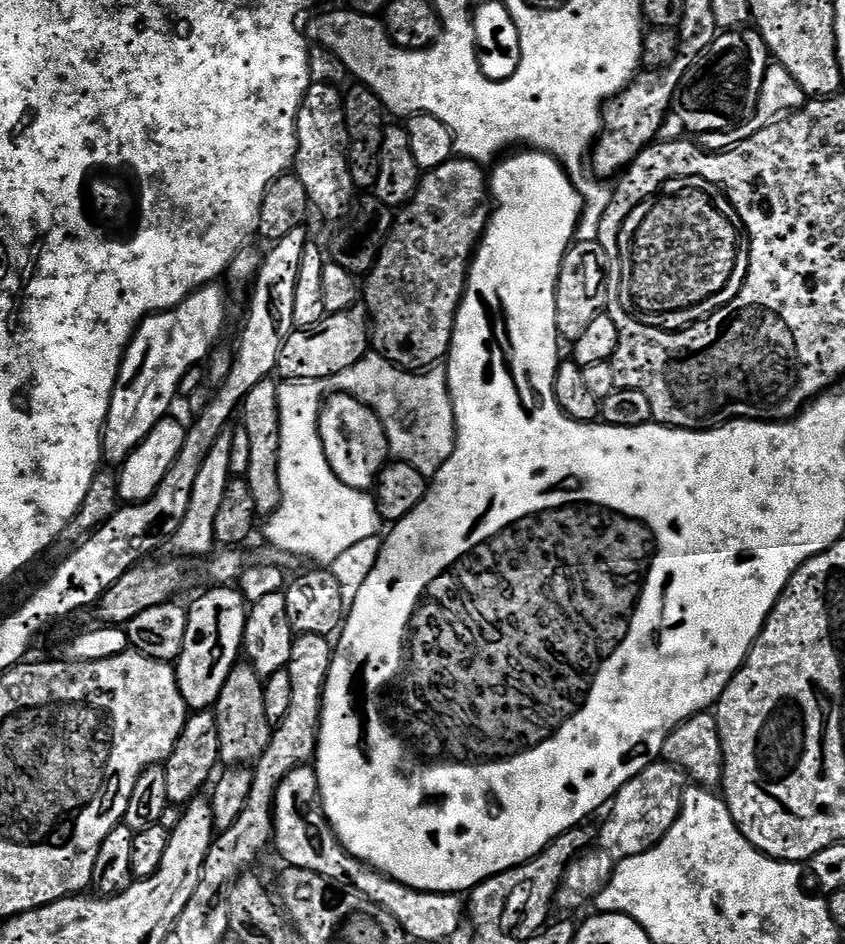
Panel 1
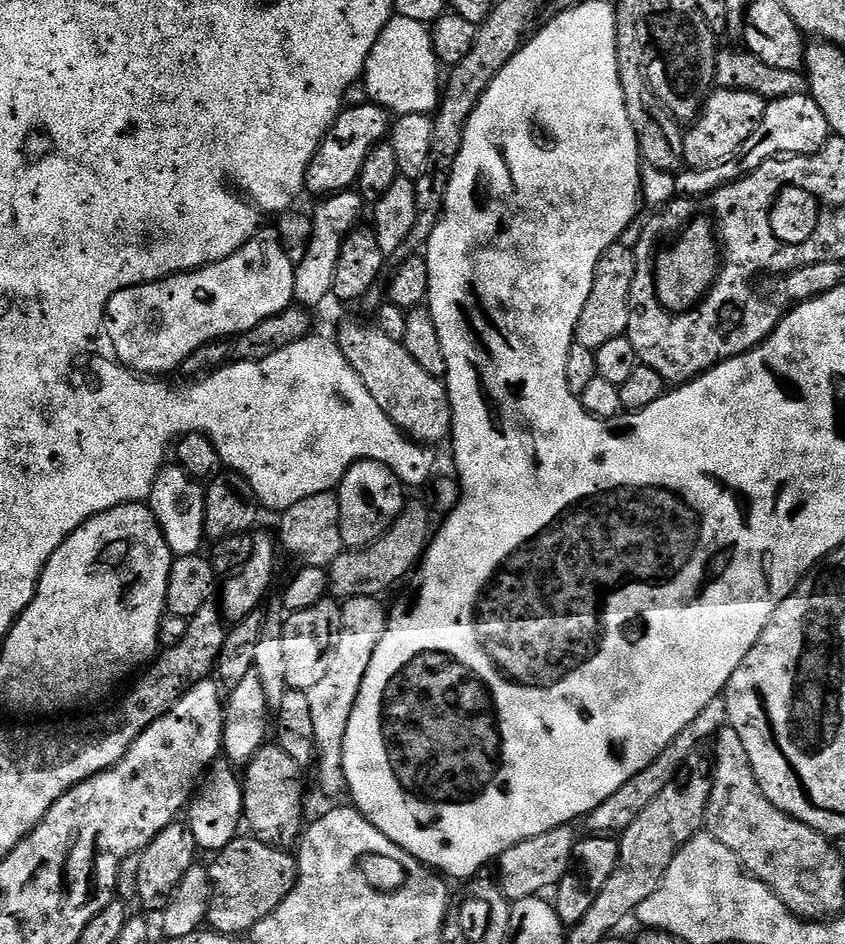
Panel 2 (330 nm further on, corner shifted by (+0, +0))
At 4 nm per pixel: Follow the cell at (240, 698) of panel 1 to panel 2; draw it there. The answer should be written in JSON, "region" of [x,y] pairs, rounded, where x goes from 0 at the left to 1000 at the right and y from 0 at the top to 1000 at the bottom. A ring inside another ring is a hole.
{"region":[[[327,786],[309,790],[298,806],[288,815],[289,867],[292,880],[323,898],[346,896],[354,891],[361,876],[360,869],[361,815],[343,804]]]}

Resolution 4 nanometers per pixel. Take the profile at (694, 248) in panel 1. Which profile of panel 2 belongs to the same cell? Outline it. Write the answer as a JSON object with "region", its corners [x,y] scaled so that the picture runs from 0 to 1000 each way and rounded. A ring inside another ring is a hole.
{"region":[[[819,233],[792,263],[782,262],[774,272],[776,315],[791,331],[818,331],[838,313],[854,283],[854,258],[846,236]]]}

